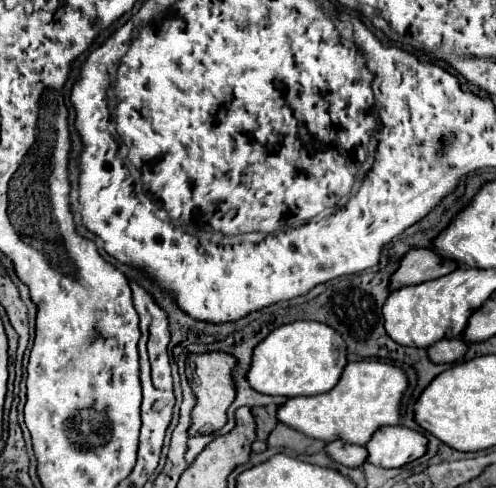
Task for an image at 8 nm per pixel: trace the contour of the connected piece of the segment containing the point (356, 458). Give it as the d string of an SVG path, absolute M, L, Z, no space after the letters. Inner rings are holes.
M344 441L328 443L324 451L328 453L328 457L334 463L344 465L344 467L360 467L366 461L366 449L364 447L350 445L350 443L344 443Z

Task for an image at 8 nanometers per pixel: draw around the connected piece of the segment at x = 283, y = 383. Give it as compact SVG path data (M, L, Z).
M294 321L280 325L254 347L246 379L252 389L264 395L320 395L338 383L346 363L346 343L340 333L318 321Z

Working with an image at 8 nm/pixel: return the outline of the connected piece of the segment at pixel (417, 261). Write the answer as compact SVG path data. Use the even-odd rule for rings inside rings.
M412 249L402 257L400 267L390 277L390 291L438 279L452 273L456 267L454 261L440 259L432 249Z

